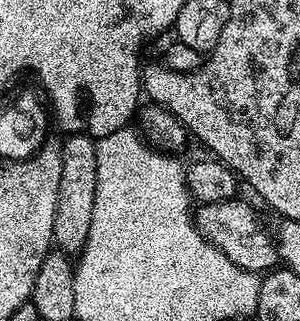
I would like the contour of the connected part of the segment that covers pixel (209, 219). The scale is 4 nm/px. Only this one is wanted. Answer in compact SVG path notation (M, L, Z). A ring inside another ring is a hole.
M237 197L229 198L227 202L217 202L207 206L199 205L193 211L194 227L205 242L210 242L217 250L222 250L232 264L244 268L248 272L261 275L279 265L278 248L275 239L262 227L258 214L246 202L238 202Z

